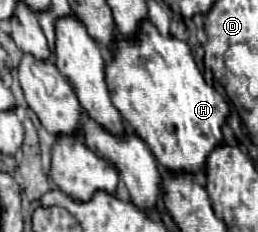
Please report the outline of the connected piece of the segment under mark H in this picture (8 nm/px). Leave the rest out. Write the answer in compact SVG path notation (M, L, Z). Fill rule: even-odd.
M144 19L132 37L112 41L112 55L104 65L104 75L114 107L146 141L162 167L170 171L204 171L206 157L224 141L222 125L228 117L228 103L214 87L206 85L184 41L162 37ZM152 65L158 67L152 71Z

